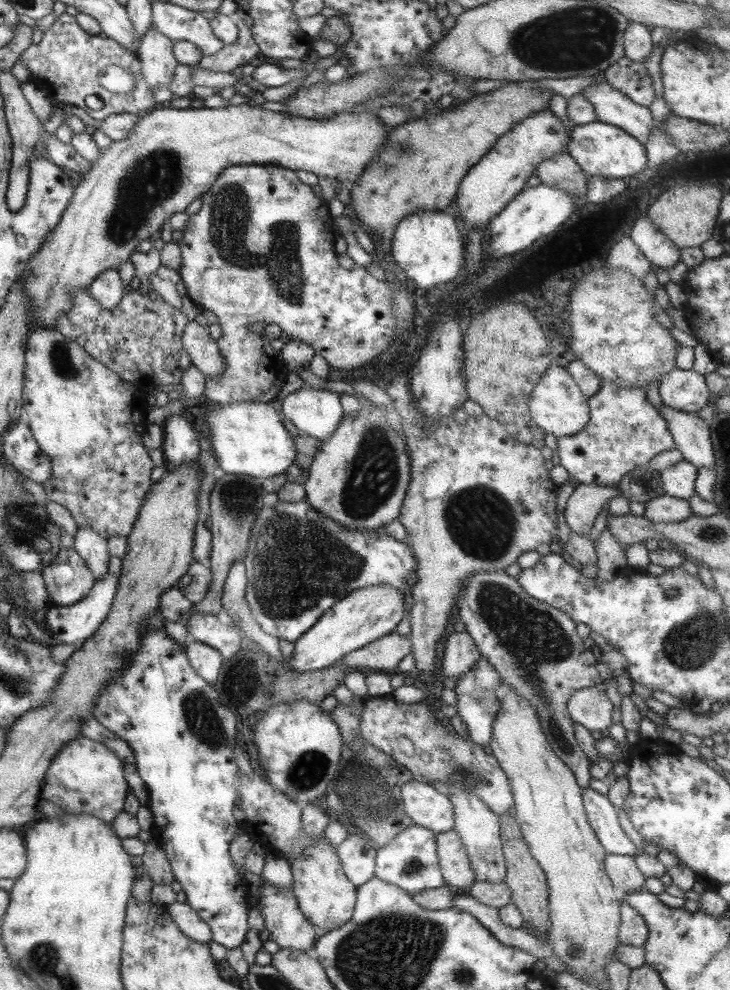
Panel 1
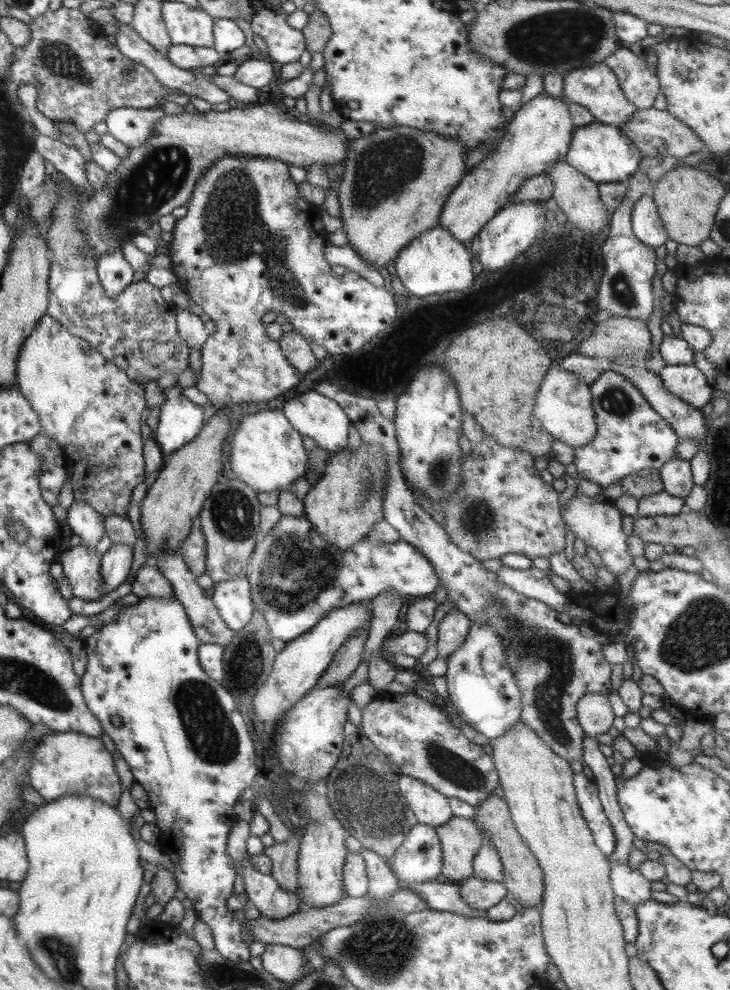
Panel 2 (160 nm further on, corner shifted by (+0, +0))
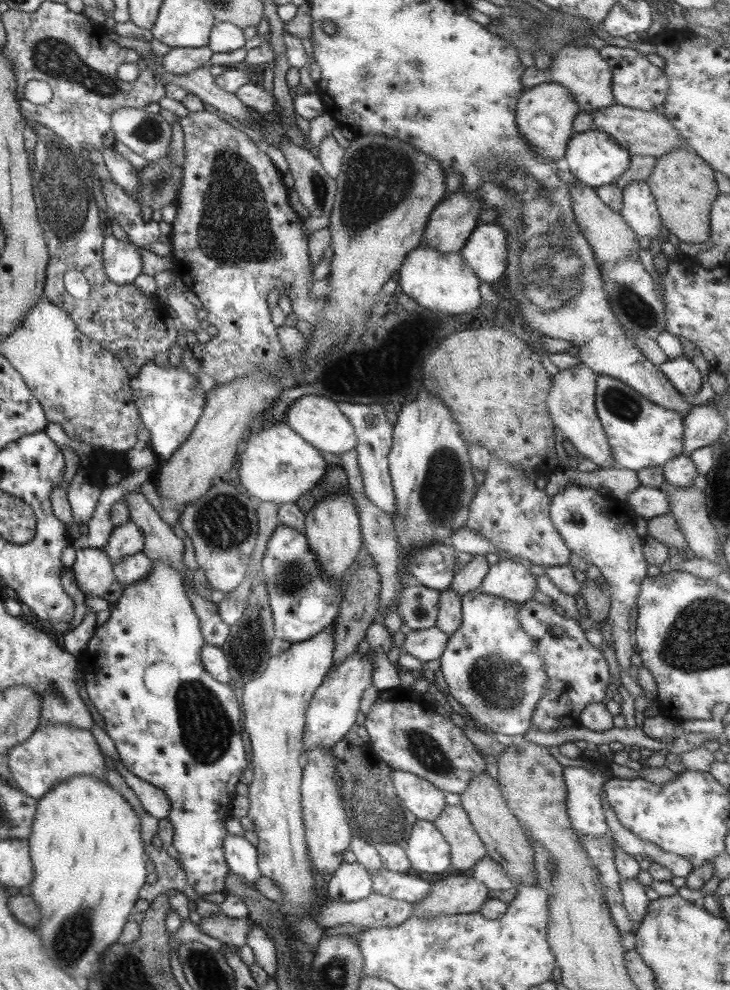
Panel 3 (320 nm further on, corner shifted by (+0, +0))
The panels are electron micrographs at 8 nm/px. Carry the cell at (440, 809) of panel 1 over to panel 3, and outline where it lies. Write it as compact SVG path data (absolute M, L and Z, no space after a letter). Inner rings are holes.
M391 772L391 785L396 796L416 819L433 822L446 806L444 793L409 772Z

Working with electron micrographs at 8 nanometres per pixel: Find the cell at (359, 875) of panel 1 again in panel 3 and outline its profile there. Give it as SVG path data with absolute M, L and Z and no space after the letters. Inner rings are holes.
M341 862L327 882L327 894L332 901L356 902L373 893L372 885L370 874L360 864Z

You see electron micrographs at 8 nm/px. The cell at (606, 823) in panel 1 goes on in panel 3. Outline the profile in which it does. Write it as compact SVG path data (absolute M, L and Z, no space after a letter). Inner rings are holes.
M563 767L565 809L571 829L581 836L605 836L607 825L601 808L599 789L612 777L610 772L590 772L581 768Z

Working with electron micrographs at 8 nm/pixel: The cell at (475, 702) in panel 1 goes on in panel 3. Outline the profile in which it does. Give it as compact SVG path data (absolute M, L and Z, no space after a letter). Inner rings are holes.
M479 588L465 593L460 597L461 624L448 636L445 650L438 658L441 676L451 698L463 706L472 720L485 726L486 732L498 732L512 738L525 734L530 728L533 711L546 691L547 681L538 648L518 621L518 605L485 594Z

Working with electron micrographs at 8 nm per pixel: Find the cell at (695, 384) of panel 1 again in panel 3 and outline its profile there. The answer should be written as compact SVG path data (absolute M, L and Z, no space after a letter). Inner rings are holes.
M683 356L667 360L657 368L683 398L691 398L699 390L701 376L690 360Z

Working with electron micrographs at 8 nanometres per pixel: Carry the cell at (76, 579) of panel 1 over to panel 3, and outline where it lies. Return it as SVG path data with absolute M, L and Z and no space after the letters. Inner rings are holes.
M75 547L71 570L83 594L114 603L122 594L122 584L114 577L111 562L103 548Z

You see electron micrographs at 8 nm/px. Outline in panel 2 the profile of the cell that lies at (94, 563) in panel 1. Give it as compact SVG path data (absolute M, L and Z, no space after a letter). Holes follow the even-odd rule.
M81 501L72 502L66 517L71 533L82 539L81 544L94 550L97 539L104 534L104 518Z

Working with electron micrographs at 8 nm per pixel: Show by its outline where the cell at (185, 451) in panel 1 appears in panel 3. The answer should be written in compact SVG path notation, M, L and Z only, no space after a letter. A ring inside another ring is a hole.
M152 362L141 366L138 374L129 379L128 387L133 404L137 408L140 425L149 433L147 445L155 454L157 461L167 461L187 440L201 417L206 392L201 389L198 380L188 374L183 366L163 367L156 366Z

